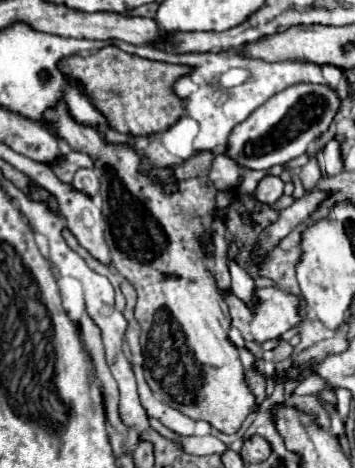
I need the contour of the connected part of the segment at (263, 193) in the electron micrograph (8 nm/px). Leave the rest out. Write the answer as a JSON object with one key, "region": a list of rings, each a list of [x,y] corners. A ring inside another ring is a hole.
{"region":[[[265,174],[265,176],[259,180],[259,184],[257,184],[255,196],[257,196],[257,200],[263,200],[263,202],[267,202],[267,204],[277,202],[277,200],[283,196],[283,180],[281,180],[279,176]]]}

